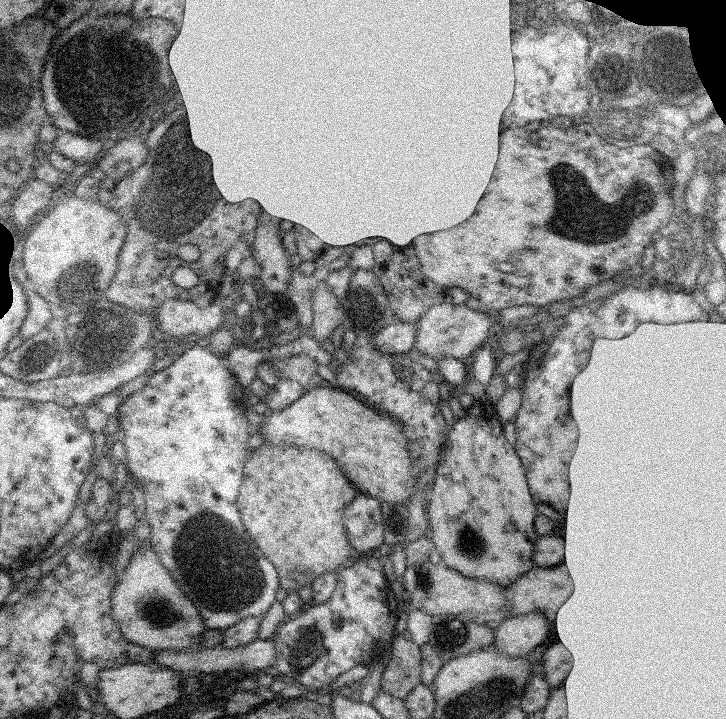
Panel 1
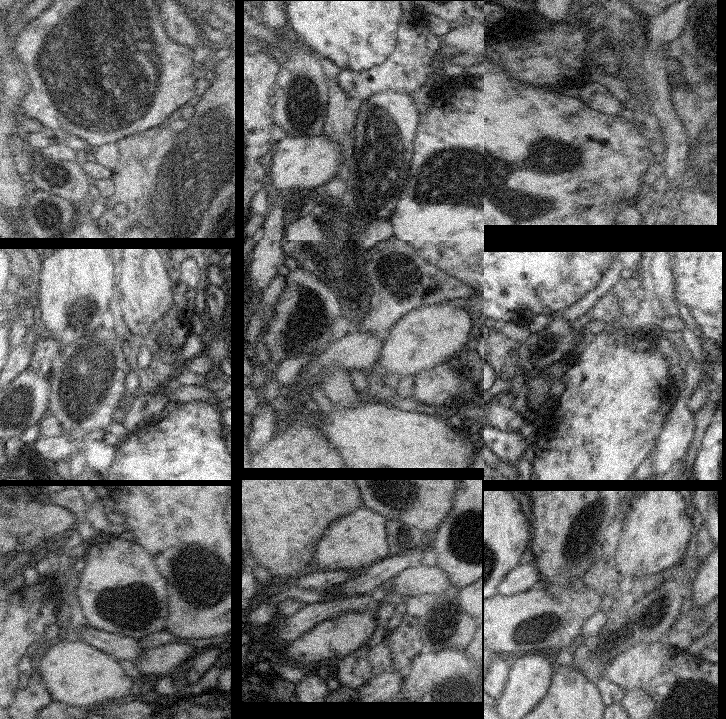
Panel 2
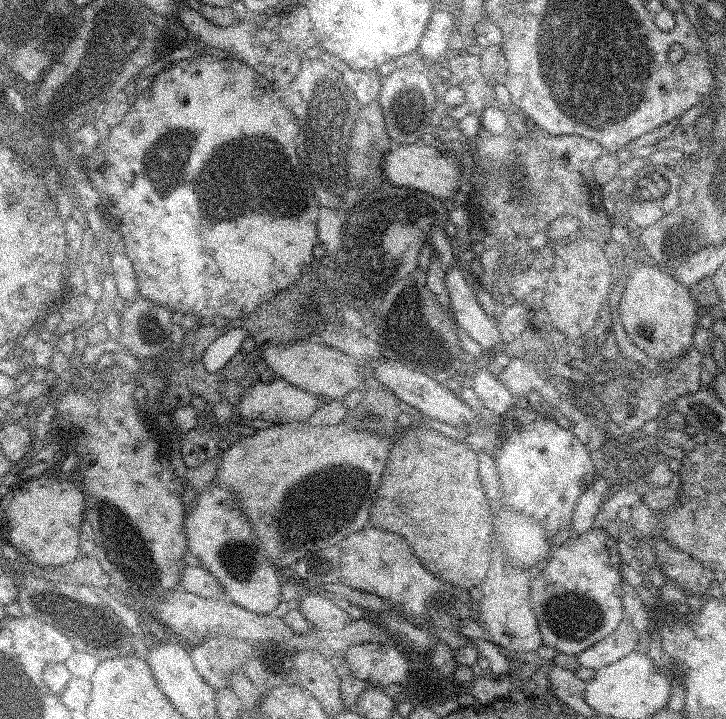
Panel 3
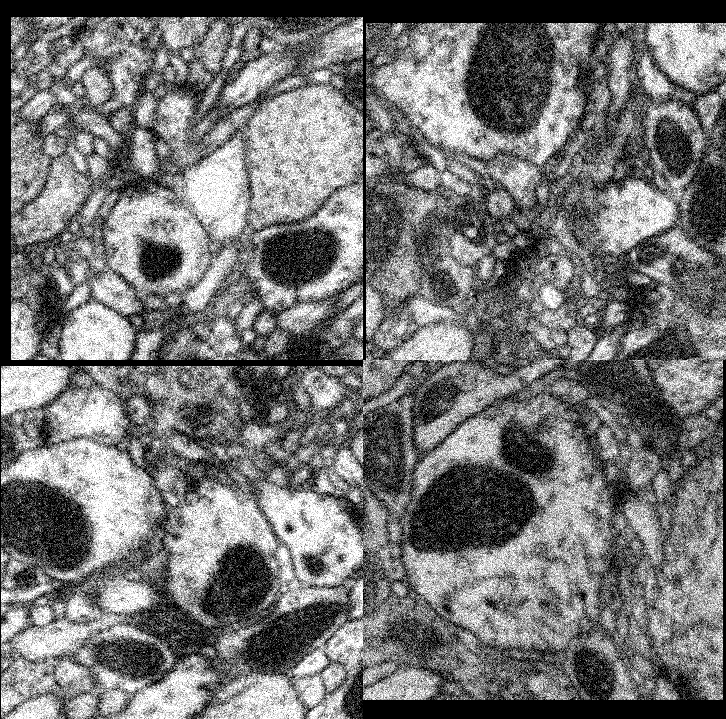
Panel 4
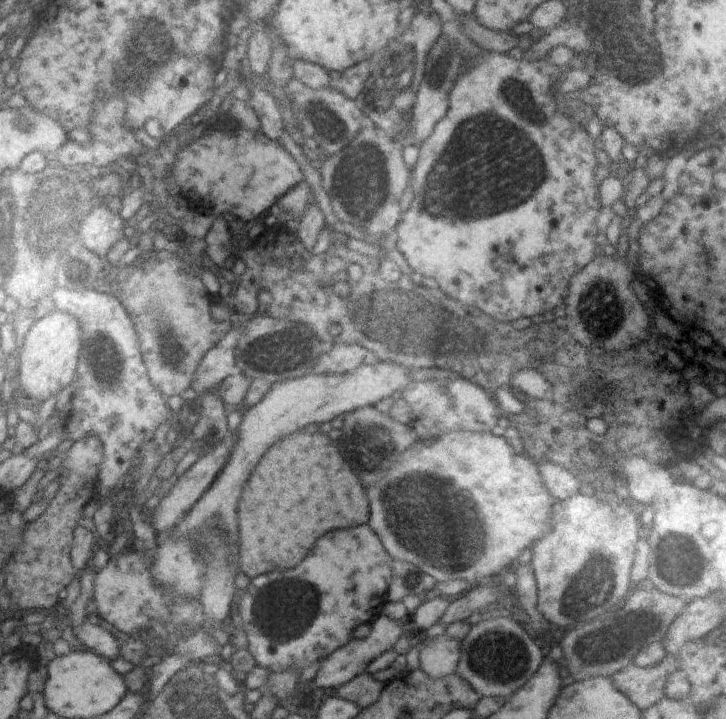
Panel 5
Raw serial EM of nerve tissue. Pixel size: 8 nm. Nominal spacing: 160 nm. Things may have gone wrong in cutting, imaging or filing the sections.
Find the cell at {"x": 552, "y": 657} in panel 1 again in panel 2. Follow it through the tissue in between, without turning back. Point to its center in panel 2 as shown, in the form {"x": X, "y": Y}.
{"x": 530, "y": 677}

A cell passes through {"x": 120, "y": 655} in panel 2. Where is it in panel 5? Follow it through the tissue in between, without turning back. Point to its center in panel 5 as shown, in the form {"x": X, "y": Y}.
{"x": 95, "y": 638}

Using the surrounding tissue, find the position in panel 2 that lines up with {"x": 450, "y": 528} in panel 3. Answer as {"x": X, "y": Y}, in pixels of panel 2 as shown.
{"x": 281, "y": 510}

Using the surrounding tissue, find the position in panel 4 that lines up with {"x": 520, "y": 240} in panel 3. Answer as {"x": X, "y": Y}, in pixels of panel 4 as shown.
{"x": 572, "y": 278}

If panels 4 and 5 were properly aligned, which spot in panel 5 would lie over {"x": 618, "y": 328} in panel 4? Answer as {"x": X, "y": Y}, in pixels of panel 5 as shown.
{"x": 257, "y": 300}

